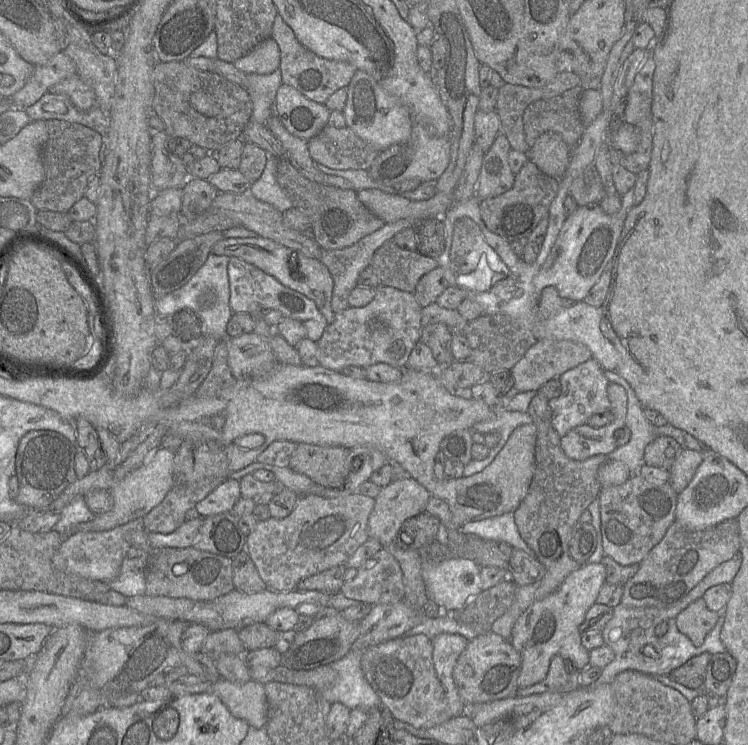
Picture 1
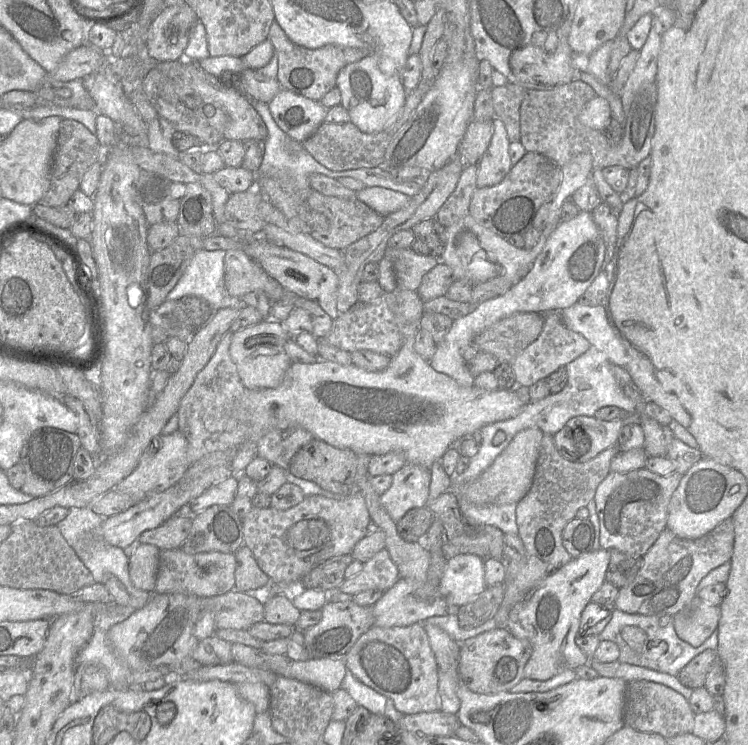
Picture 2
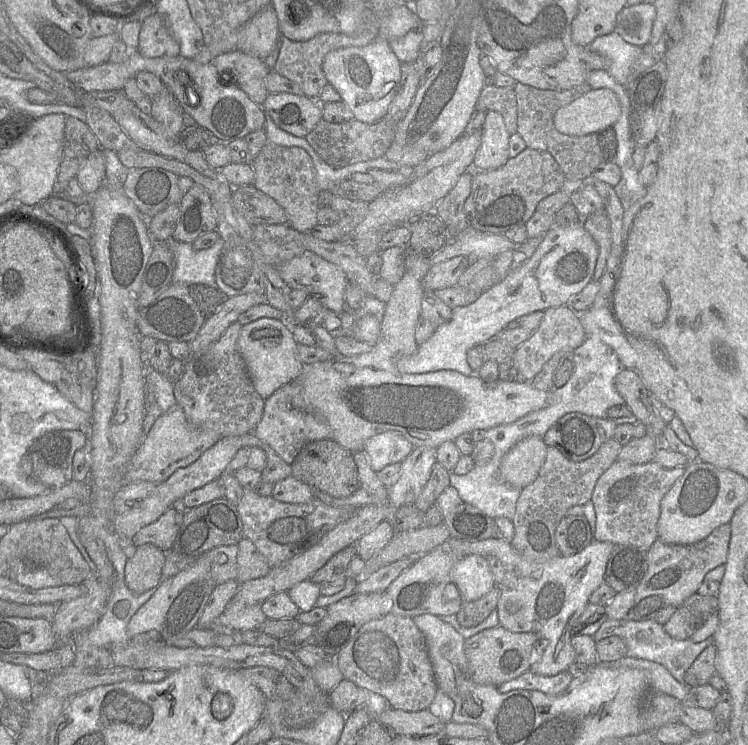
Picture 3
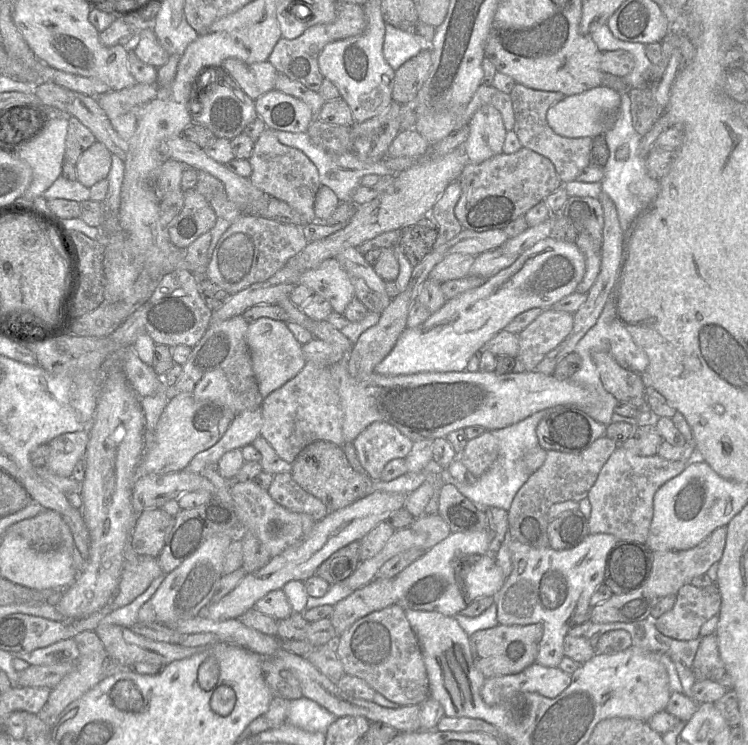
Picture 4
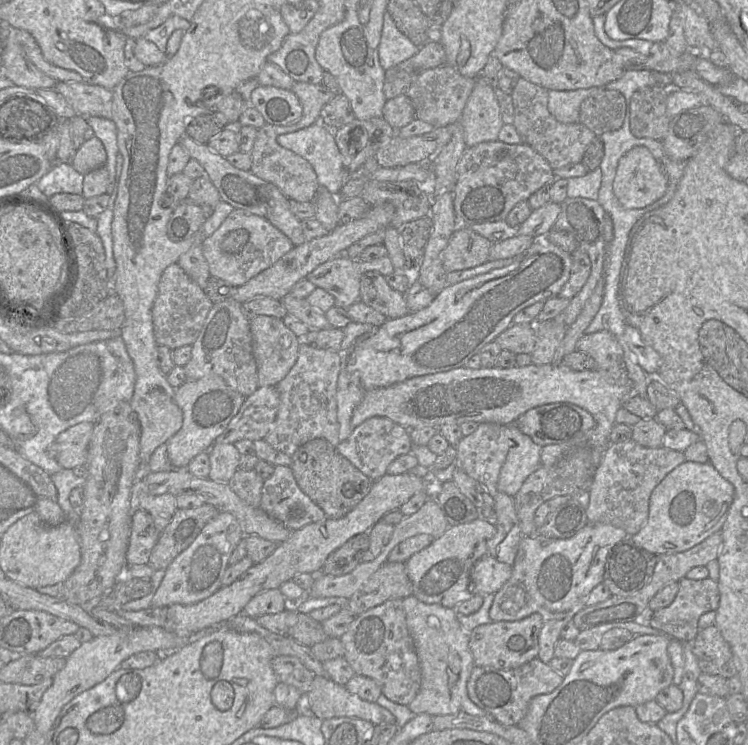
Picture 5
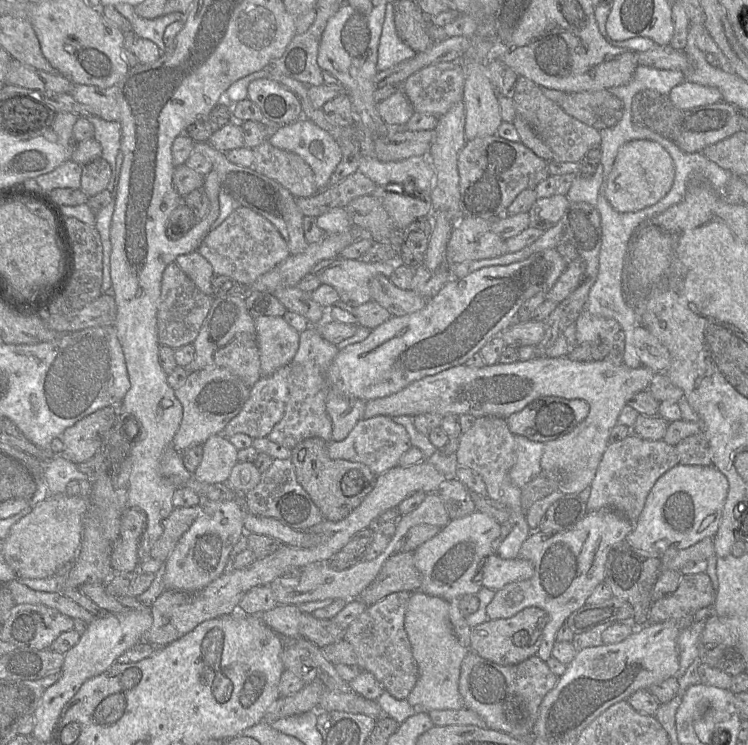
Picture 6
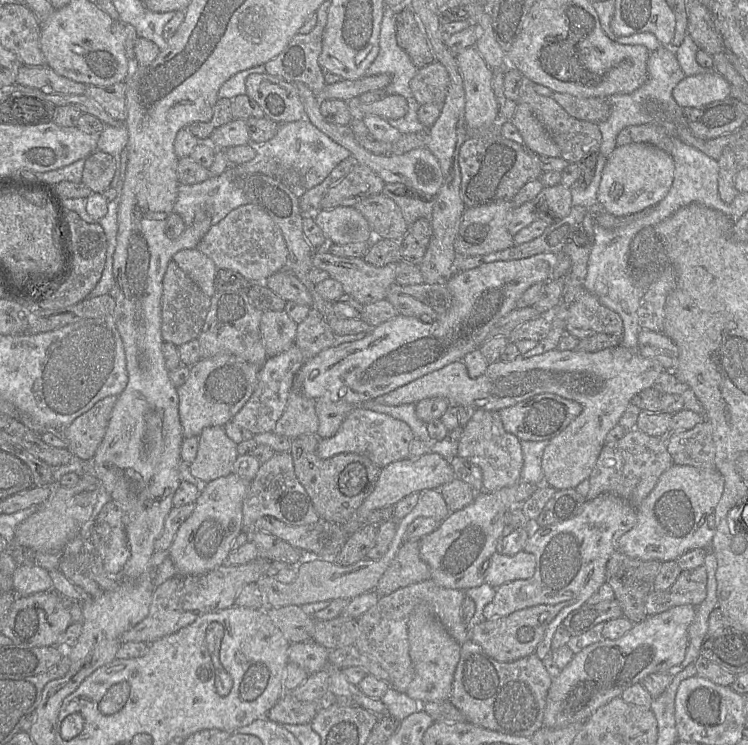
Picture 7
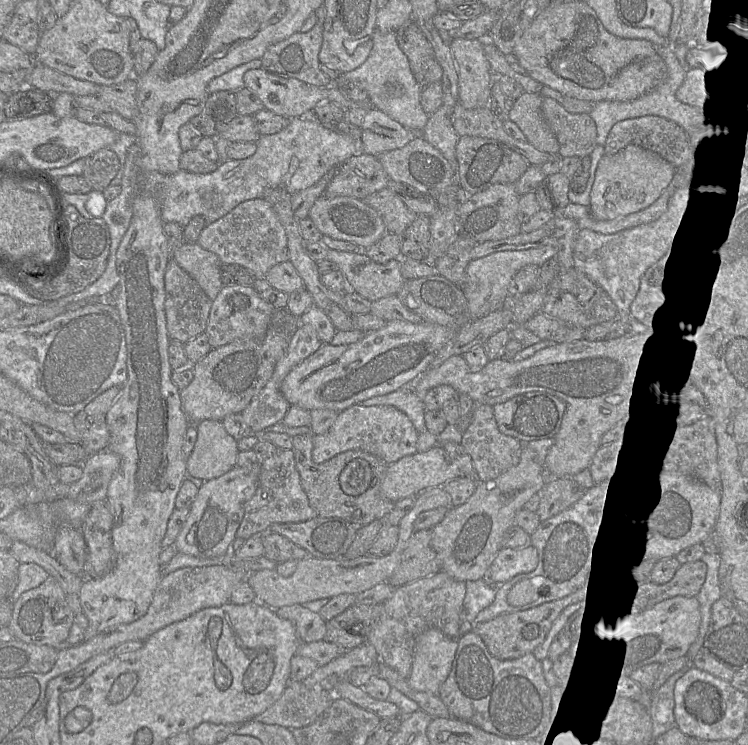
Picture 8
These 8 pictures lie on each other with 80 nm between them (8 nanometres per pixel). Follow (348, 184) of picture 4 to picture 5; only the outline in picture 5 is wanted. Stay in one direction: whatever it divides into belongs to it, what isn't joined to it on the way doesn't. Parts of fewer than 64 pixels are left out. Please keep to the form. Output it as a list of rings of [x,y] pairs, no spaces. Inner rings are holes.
[[[318,122],[295,132],[279,135],[276,141],[307,160],[317,175],[320,187],[338,197],[352,173],[343,166],[333,132]]]

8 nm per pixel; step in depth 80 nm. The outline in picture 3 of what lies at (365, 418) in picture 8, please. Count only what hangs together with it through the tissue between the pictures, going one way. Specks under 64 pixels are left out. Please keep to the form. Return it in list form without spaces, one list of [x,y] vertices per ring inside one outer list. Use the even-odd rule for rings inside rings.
[[[385,431],[369,438],[363,451],[370,459],[370,467],[376,473],[387,465],[402,461],[414,446],[399,432]]]

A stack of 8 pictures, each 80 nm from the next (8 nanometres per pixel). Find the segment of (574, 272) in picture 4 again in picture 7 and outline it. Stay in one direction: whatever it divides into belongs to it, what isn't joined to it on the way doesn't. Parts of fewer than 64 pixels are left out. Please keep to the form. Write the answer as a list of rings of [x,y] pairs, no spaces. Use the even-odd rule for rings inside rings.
[[[547,252],[523,259],[489,262],[457,272],[446,282],[452,295],[452,303],[441,317],[424,322],[420,318],[398,315],[372,328],[361,340],[327,348],[304,362],[297,373],[296,386],[306,397],[315,401],[330,400],[356,406],[388,394],[450,363],[460,361],[488,339],[490,330],[517,307],[518,300],[529,287],[550,280],[557,262],[558,256]]]

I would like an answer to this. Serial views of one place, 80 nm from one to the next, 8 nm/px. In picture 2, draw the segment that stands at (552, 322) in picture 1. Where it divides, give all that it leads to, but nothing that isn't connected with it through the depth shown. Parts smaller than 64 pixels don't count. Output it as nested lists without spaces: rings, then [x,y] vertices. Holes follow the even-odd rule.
[[[576,302],[561,311],[564,325],[582,336],[597,350],[601,351],[614,366],[626,367],[628,355],[626,349],[618,336],[615,334],[611,324],[610,315],[606,305],[584,306]]]

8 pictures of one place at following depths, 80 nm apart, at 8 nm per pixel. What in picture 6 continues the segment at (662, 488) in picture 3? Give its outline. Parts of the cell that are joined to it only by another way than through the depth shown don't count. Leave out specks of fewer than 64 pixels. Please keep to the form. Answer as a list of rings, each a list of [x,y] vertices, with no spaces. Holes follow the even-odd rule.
[[[634,433],[626,438],[608,444],[591,482],[587,510],[612,509],[635,524],[646,498],[655,482],[669,469],[679,464],[675,449],[661,440],[646,440]]]

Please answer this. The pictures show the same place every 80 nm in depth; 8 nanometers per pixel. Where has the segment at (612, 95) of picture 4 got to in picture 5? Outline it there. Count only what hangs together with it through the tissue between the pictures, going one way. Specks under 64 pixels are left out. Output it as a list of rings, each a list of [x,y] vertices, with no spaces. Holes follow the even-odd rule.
[[[600,87],[571,91],[549,90],[548,110],[559,122],[577,123],[582,102],[599,89]]]

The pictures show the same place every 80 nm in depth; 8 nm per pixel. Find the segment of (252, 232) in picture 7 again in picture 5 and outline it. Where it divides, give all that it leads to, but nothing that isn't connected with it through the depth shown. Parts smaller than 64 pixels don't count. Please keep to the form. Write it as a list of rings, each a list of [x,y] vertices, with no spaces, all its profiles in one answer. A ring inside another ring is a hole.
[[[234,209],[220,227],[202,243],[210,275],[240,287],[270,268],[295,246],[292,241],[263,217]]]

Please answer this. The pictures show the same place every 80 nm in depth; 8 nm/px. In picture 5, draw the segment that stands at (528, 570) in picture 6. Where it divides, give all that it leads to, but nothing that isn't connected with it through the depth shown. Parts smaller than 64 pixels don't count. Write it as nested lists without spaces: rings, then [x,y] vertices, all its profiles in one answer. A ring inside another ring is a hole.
[[[488,554],[477,560],[470,571],[473,594],[495,594],[512,575],[512,566]]]

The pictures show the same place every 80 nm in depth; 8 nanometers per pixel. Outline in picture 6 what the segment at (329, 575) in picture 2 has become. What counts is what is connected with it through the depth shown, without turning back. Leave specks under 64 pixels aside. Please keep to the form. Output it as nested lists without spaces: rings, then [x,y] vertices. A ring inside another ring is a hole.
[[[365,528],[354,534],[346,545],[334,554],[328,561],[328,565],[334,570],[345,570],[351,566],[365,561],[373,540],[373,528]]]

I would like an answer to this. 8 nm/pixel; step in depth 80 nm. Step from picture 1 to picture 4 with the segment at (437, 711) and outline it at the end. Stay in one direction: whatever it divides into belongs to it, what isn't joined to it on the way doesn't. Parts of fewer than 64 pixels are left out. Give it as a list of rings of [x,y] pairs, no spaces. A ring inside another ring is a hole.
[[[397,603],[357,620],[335,643],[345,674],[363,679],[377,693],[399,707],[422,705],[429,698],[429,682],[422,651],[405,610]]]

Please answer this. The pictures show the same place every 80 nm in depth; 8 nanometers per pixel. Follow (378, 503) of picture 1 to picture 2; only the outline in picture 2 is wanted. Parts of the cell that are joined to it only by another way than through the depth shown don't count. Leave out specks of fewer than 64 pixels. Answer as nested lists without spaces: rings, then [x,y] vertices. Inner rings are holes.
[[[405,463],[392,477],[391,486],[380,495],[380,503],[397,523],[408,510],[426,507],[431,474],[425,467]]]

